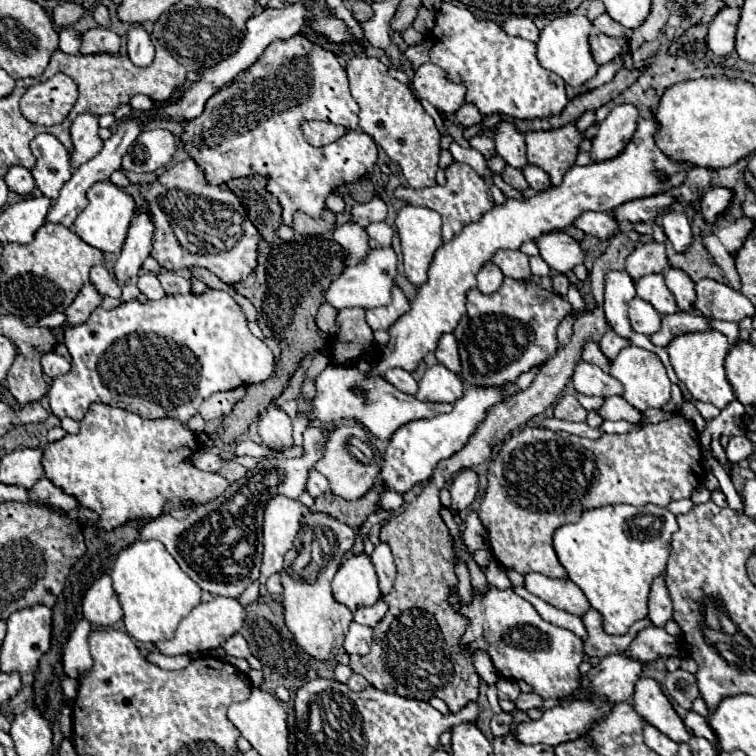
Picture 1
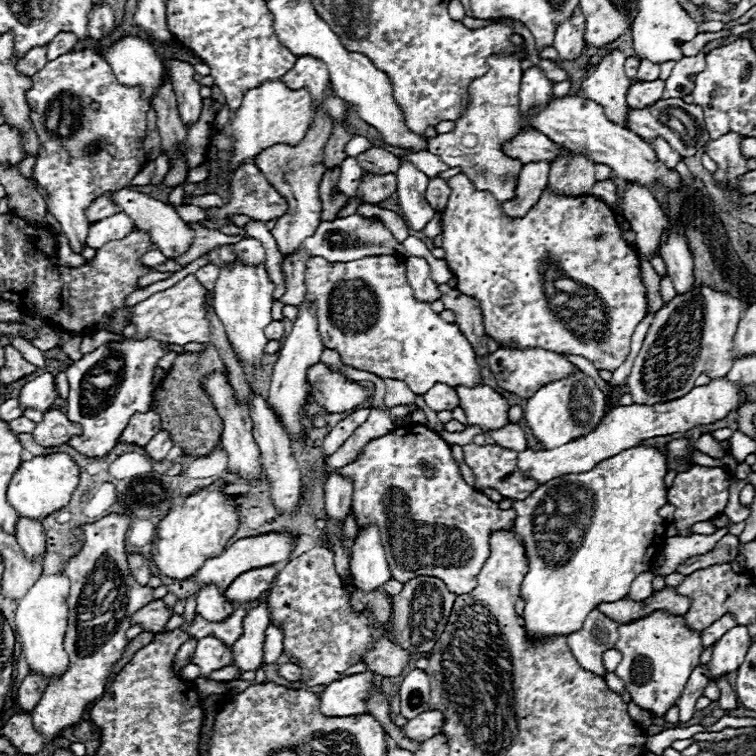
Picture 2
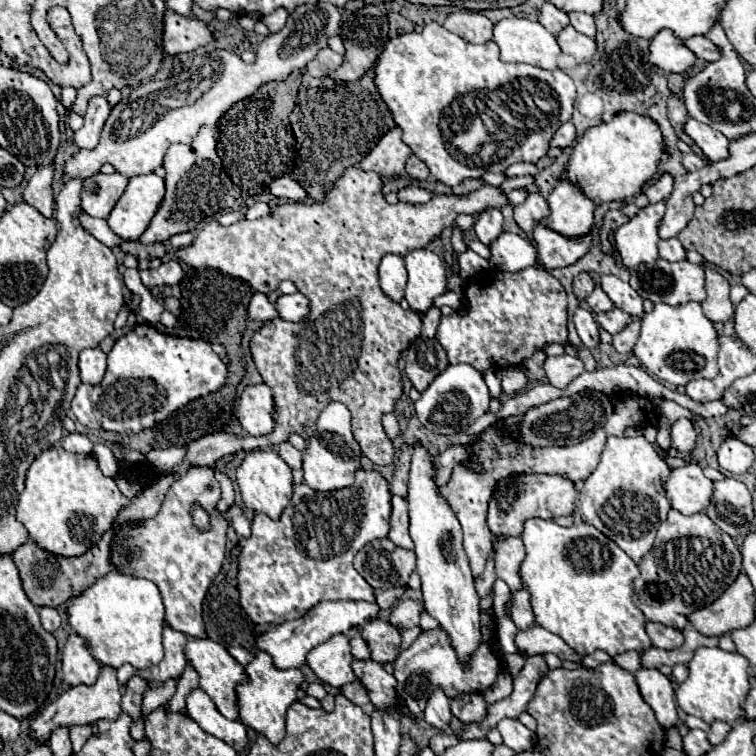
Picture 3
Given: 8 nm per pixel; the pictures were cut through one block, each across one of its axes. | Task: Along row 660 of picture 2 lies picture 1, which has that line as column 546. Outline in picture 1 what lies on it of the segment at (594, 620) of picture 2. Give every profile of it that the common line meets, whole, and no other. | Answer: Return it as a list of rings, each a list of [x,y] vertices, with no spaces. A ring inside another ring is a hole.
[[[532,572],[526,576],[526,590],[538,596],[540,600],[574,616],[584,616],[590,608],[590,602],[584,592],[570,580],[554,580]]]

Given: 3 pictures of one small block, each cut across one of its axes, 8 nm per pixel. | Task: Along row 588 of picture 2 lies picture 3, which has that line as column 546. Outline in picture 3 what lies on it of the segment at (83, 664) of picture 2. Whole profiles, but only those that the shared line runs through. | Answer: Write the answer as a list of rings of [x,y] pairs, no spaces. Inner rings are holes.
[[[438,22],[426,24],[422,32],[410,32],[410,34],[402,34],[398,38],[388,40],[386,50],[380,54],[376,68],[374,68],[374,84],[376,84],[378,94],[386,102],[388,110],[392,112],[394,122],[402,128],[404,142],[412,148],[412,152],[420,160],[424,160],[428,164],[432,176],[448,186],[458,186],[466,178],[480,178],[486,172],[484,166],[476,166],[472,162],[464,164],[464,158],[480,158],[478,154],[464,156],[462,152],[458,152],[456,158],[460,158],[462,162],[456,160],[448,148],[452,142],[450,132],[446,132],[448,142],[442,136],[440,118],[442,118],[444,108],[448,108],[454,98],[460,98],[462,94],[468,94],[472,90],[488,90],[488,92],[484,92],[484,96],[492,96],[492,112],[496,112],[502,120],[502,124],[498,126],[498,132],[494,136],[506,136],[506,144],[498,144],[496,154],[492,156],[492,170],[504,170],[506,162],[510,162],[510,166],[514,162],[534,162],[536,164],[542,156],[546,156],[546,152],[550,148],[550,140],[552,140],[554,132],[558,130],[558,126],[572,118],[574,100],[576,100],[576,86],[574,86],[572,78],[568,74],[564,74],[562,70],[550,72],[550,70],[542,70],[542,68],[530,66],[530,64],[506,64],[500,60],[500,50],[494,42],[486,42],[486,44],[464,42],[460,36],[448,32]],[[506,84],[508,84],[508,98],[506,98],[504,90],[498,90],[500,86],[506,86]],[[510,98],[516,100],[516,110],[514,110],[516,116],[514,116],[514,112],[510,114],[510,110],[508,110]],[[514,124],[516,124],[516,136],[508,136],[506,130],[508,130],[508,126],[514,126]]]

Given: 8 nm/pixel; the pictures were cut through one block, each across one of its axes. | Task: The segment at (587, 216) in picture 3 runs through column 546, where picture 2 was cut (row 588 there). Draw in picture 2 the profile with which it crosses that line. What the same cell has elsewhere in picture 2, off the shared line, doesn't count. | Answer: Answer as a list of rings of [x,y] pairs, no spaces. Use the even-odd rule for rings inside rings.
[[[268,534],[268,536],[254,536],[254,538],[240,538],[236,540],[230,548],[226,548],[220,556],[210,558],[204,562],[204,566],[194,574],[194,582],[198,588],[206,586],[206,584],[214,584],[218,588],[220,594],[226,592],[226,588],[244,572],[252,570],[252,568],[262,568],[262,566],[272,566],[272,564],[282,564],[284,560],[288,560],[290,550],[292,550],[294,540],[288,538],[286,534]]]

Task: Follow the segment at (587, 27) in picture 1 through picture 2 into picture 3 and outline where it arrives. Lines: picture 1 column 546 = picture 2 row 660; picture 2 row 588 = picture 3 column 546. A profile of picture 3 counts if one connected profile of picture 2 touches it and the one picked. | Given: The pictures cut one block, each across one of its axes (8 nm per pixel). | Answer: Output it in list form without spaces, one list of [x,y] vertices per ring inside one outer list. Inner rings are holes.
[[[504,18],[494,26],[494,42],[500,46],[502,62],[524,62],[552,70],[558,66],[560,46],[540,22],[528,18]]]

